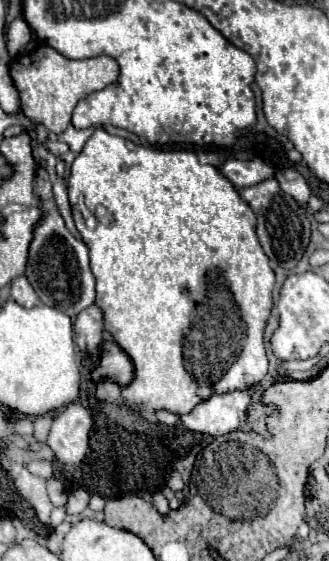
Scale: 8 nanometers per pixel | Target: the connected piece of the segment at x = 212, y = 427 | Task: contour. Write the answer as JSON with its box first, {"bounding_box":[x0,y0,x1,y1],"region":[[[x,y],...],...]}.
{"bounding_box":[178,390,250,436],"region":[[[234,390],[226,394],[212,394],[210,398],[196,404],[192,412],[178,414],[178,418],[182,426],[188,430],[218,436],[240,428],[246,420],[248,408],[250,408],[250,394]]]}

